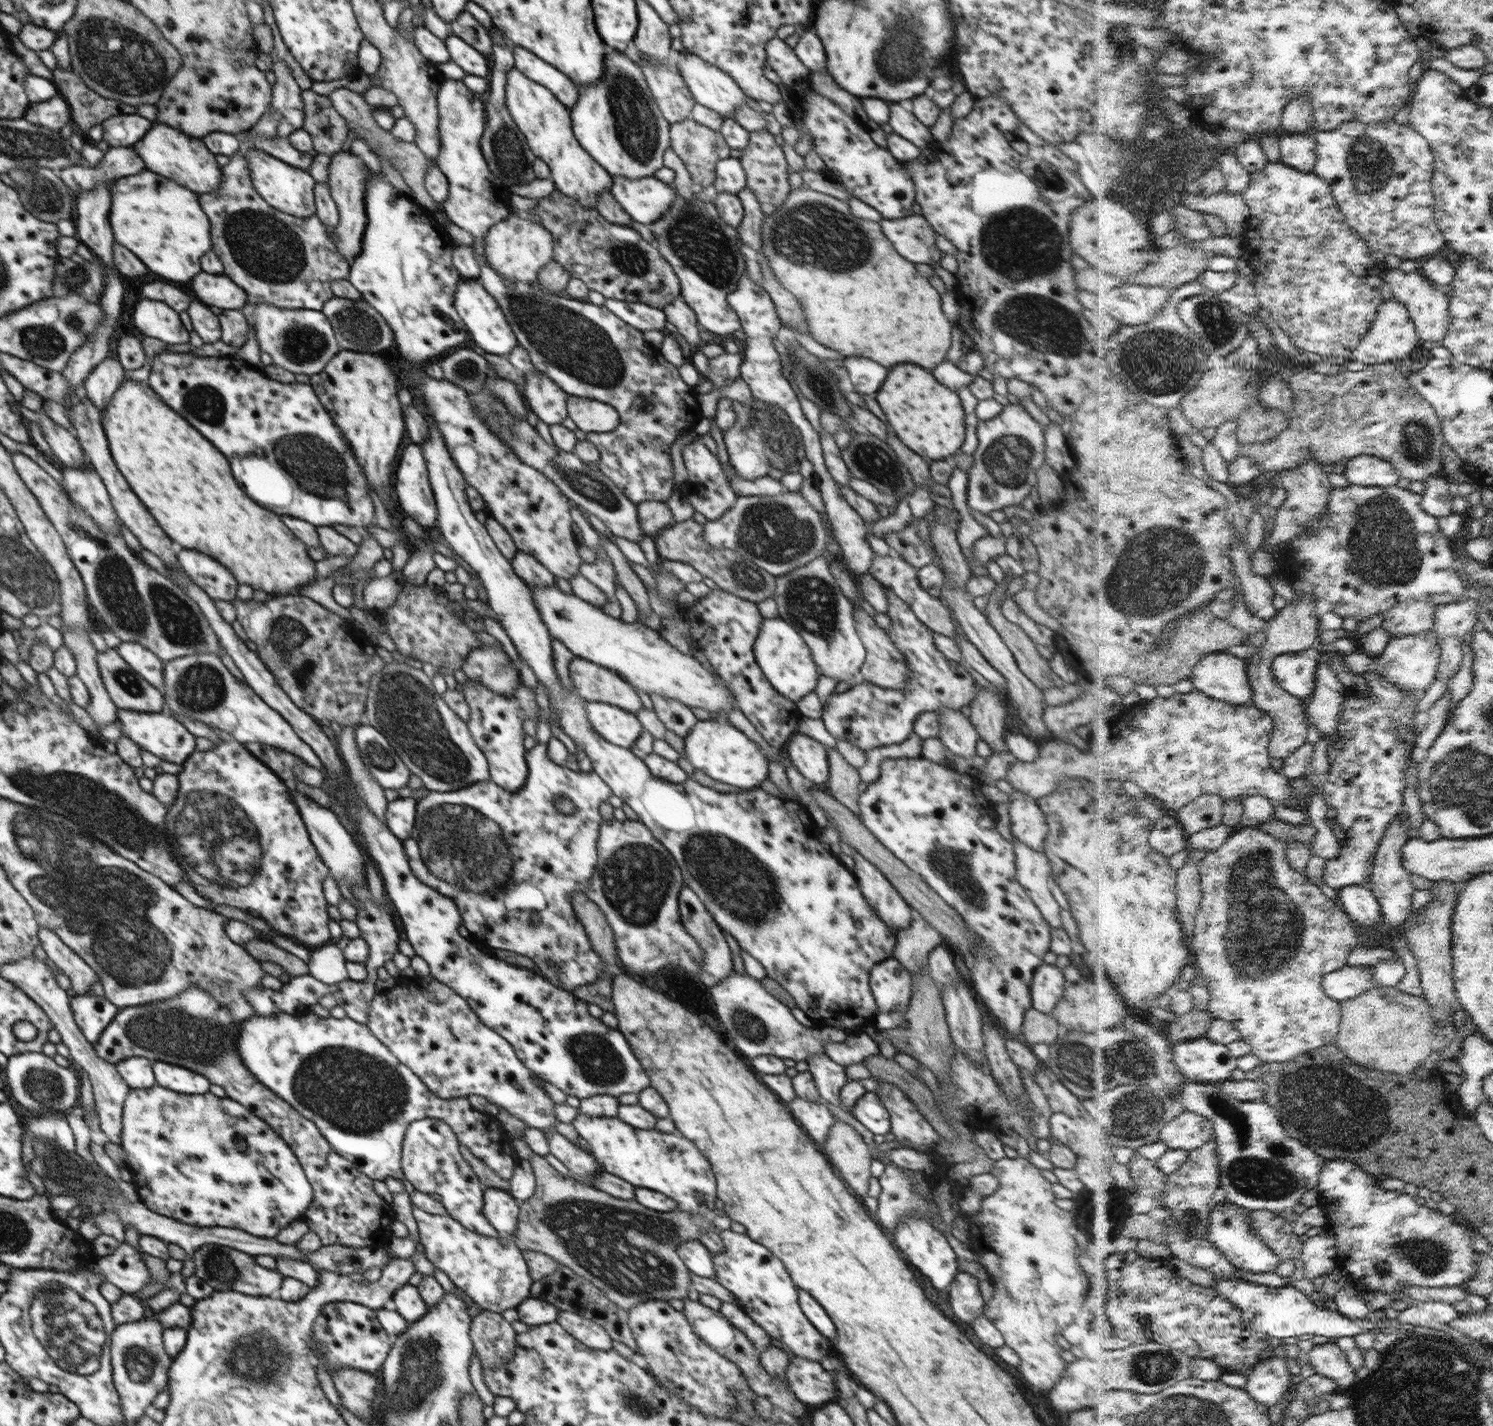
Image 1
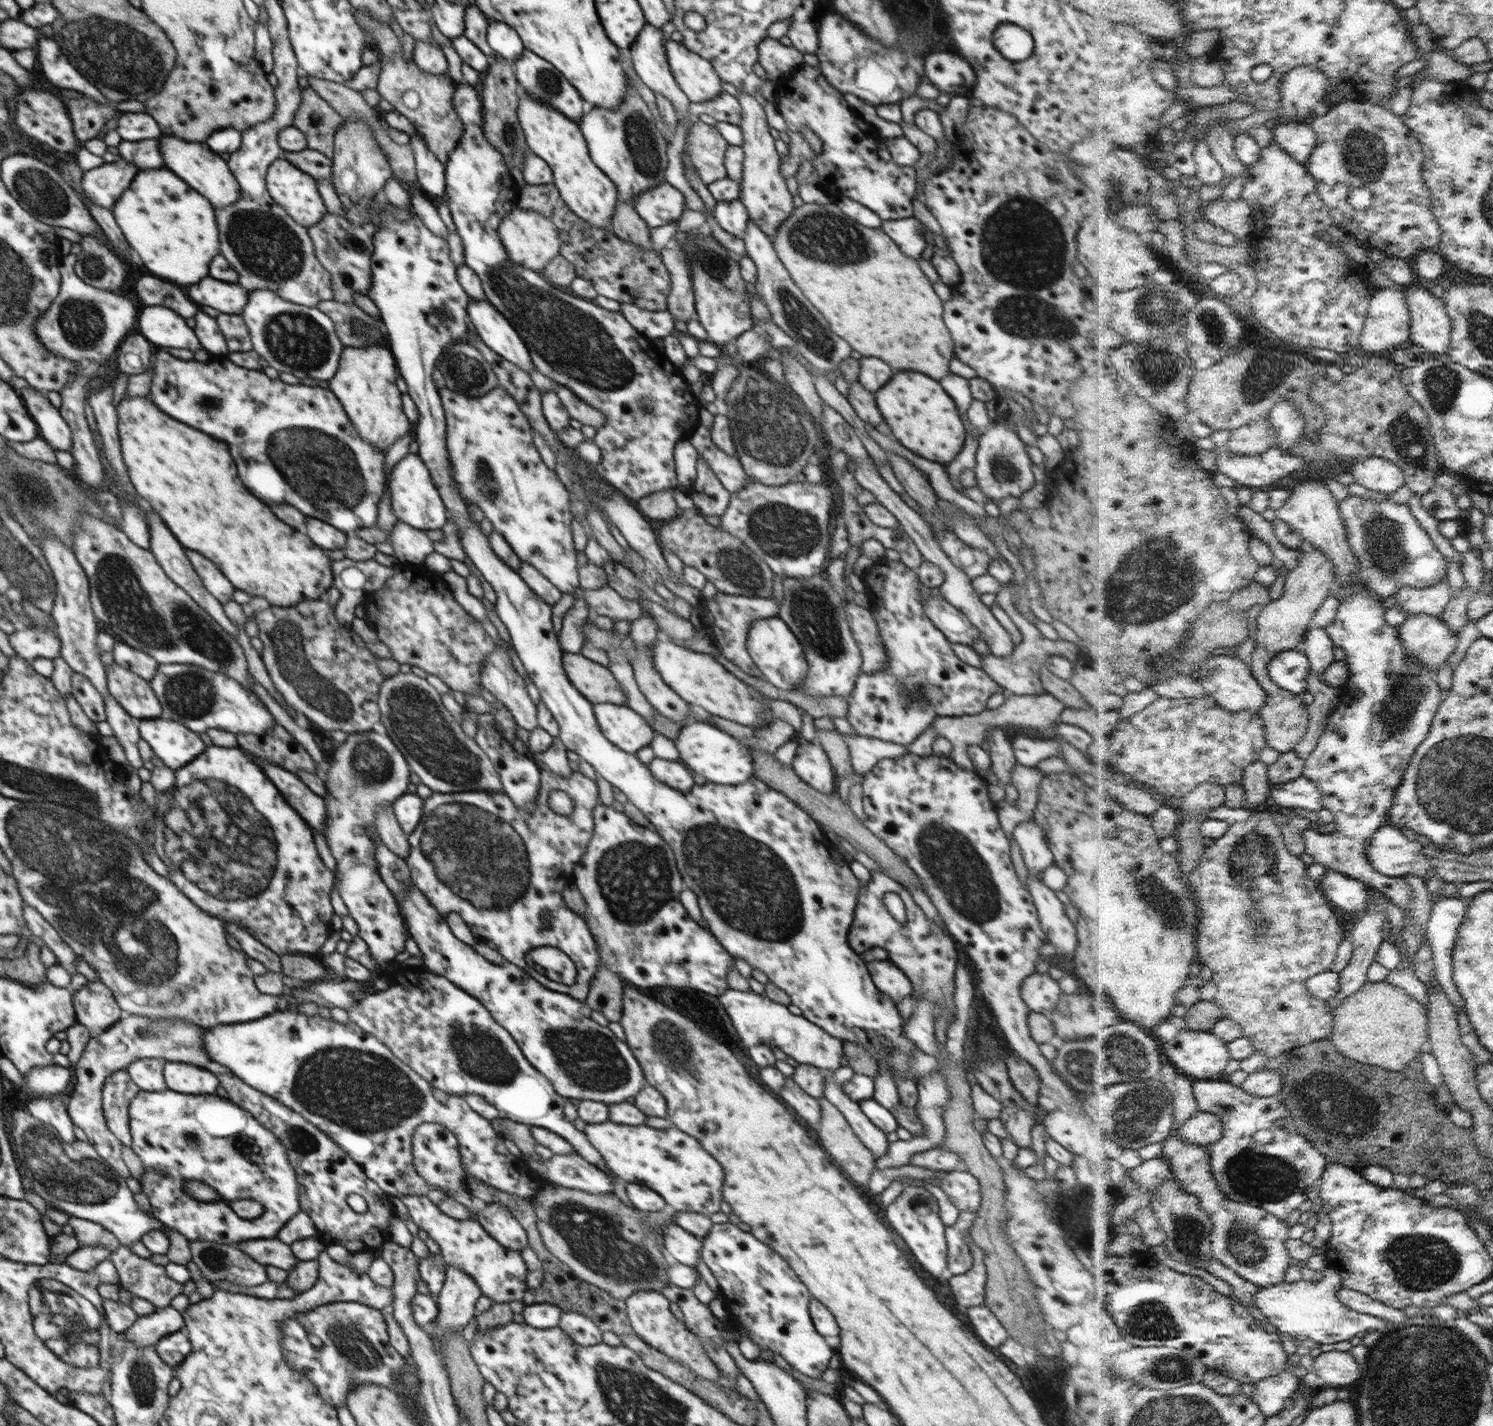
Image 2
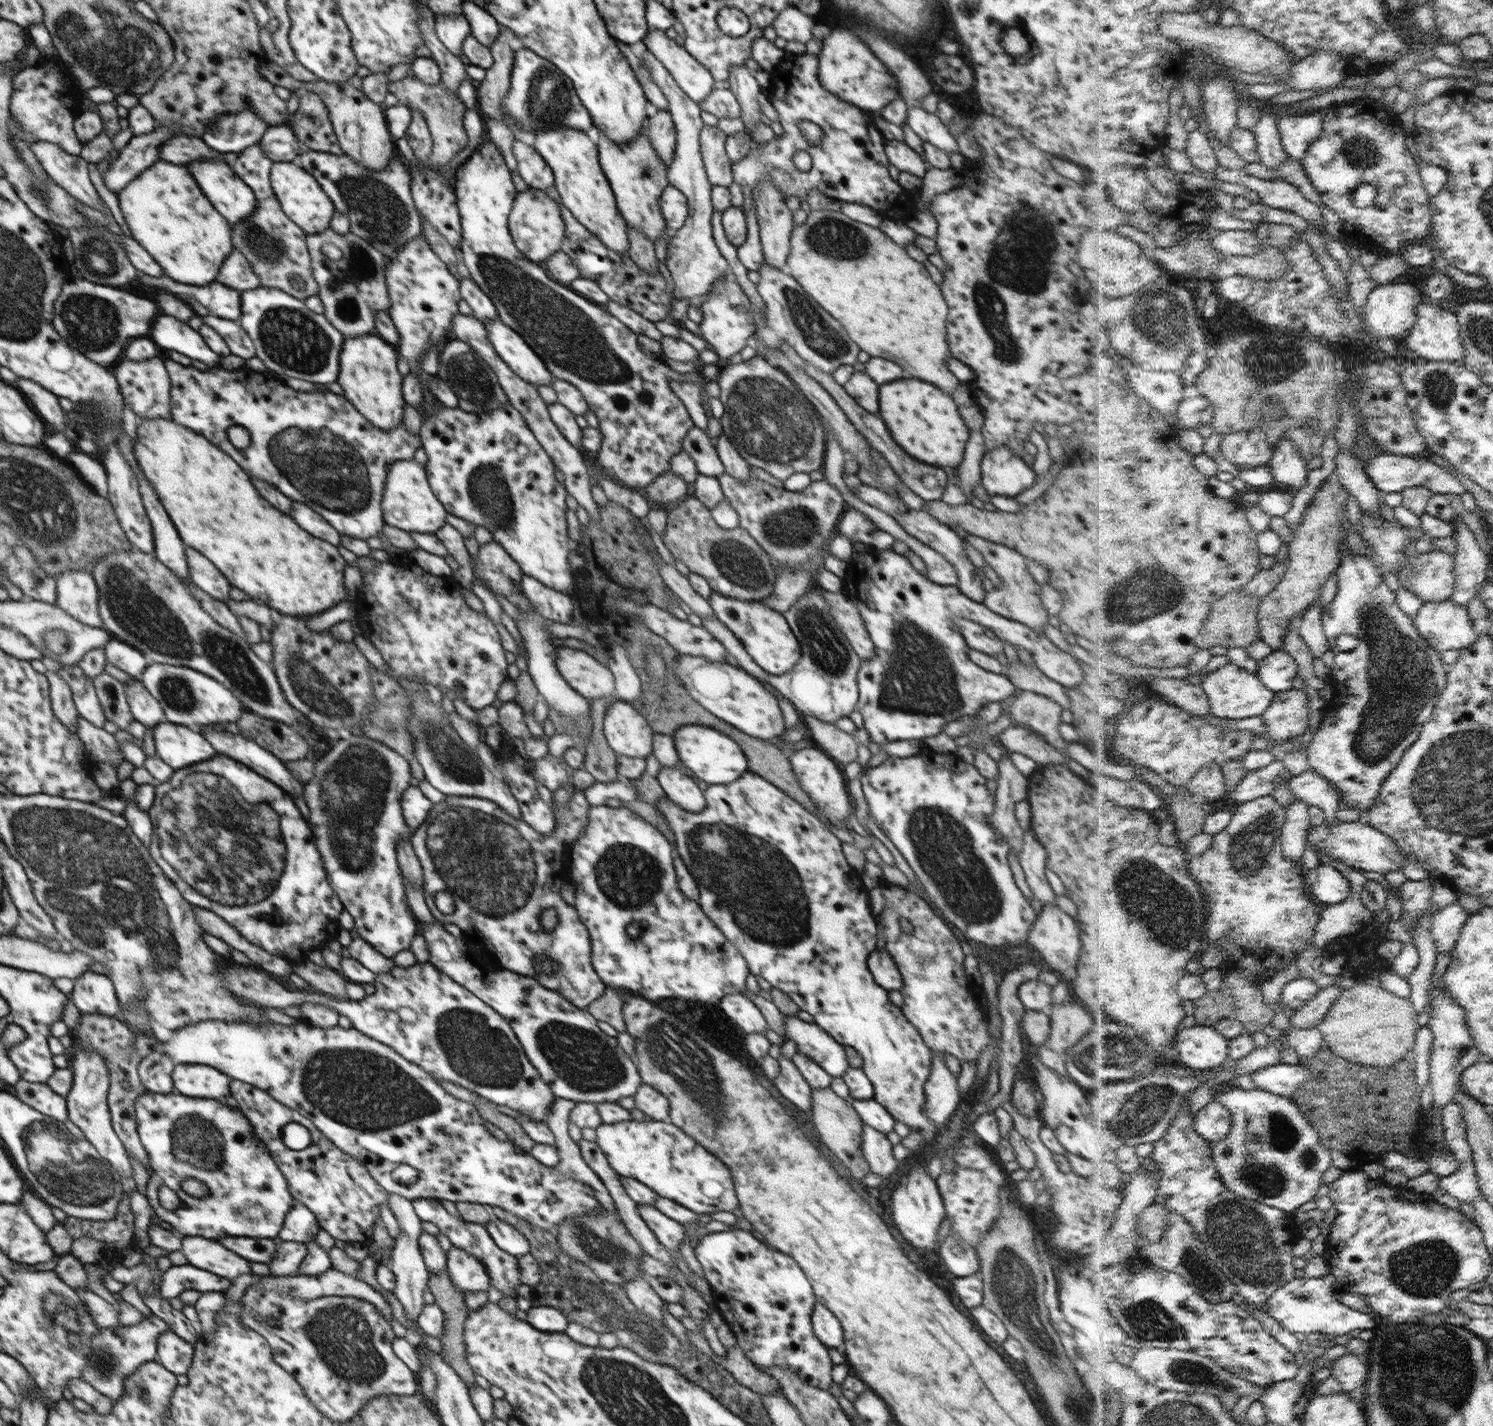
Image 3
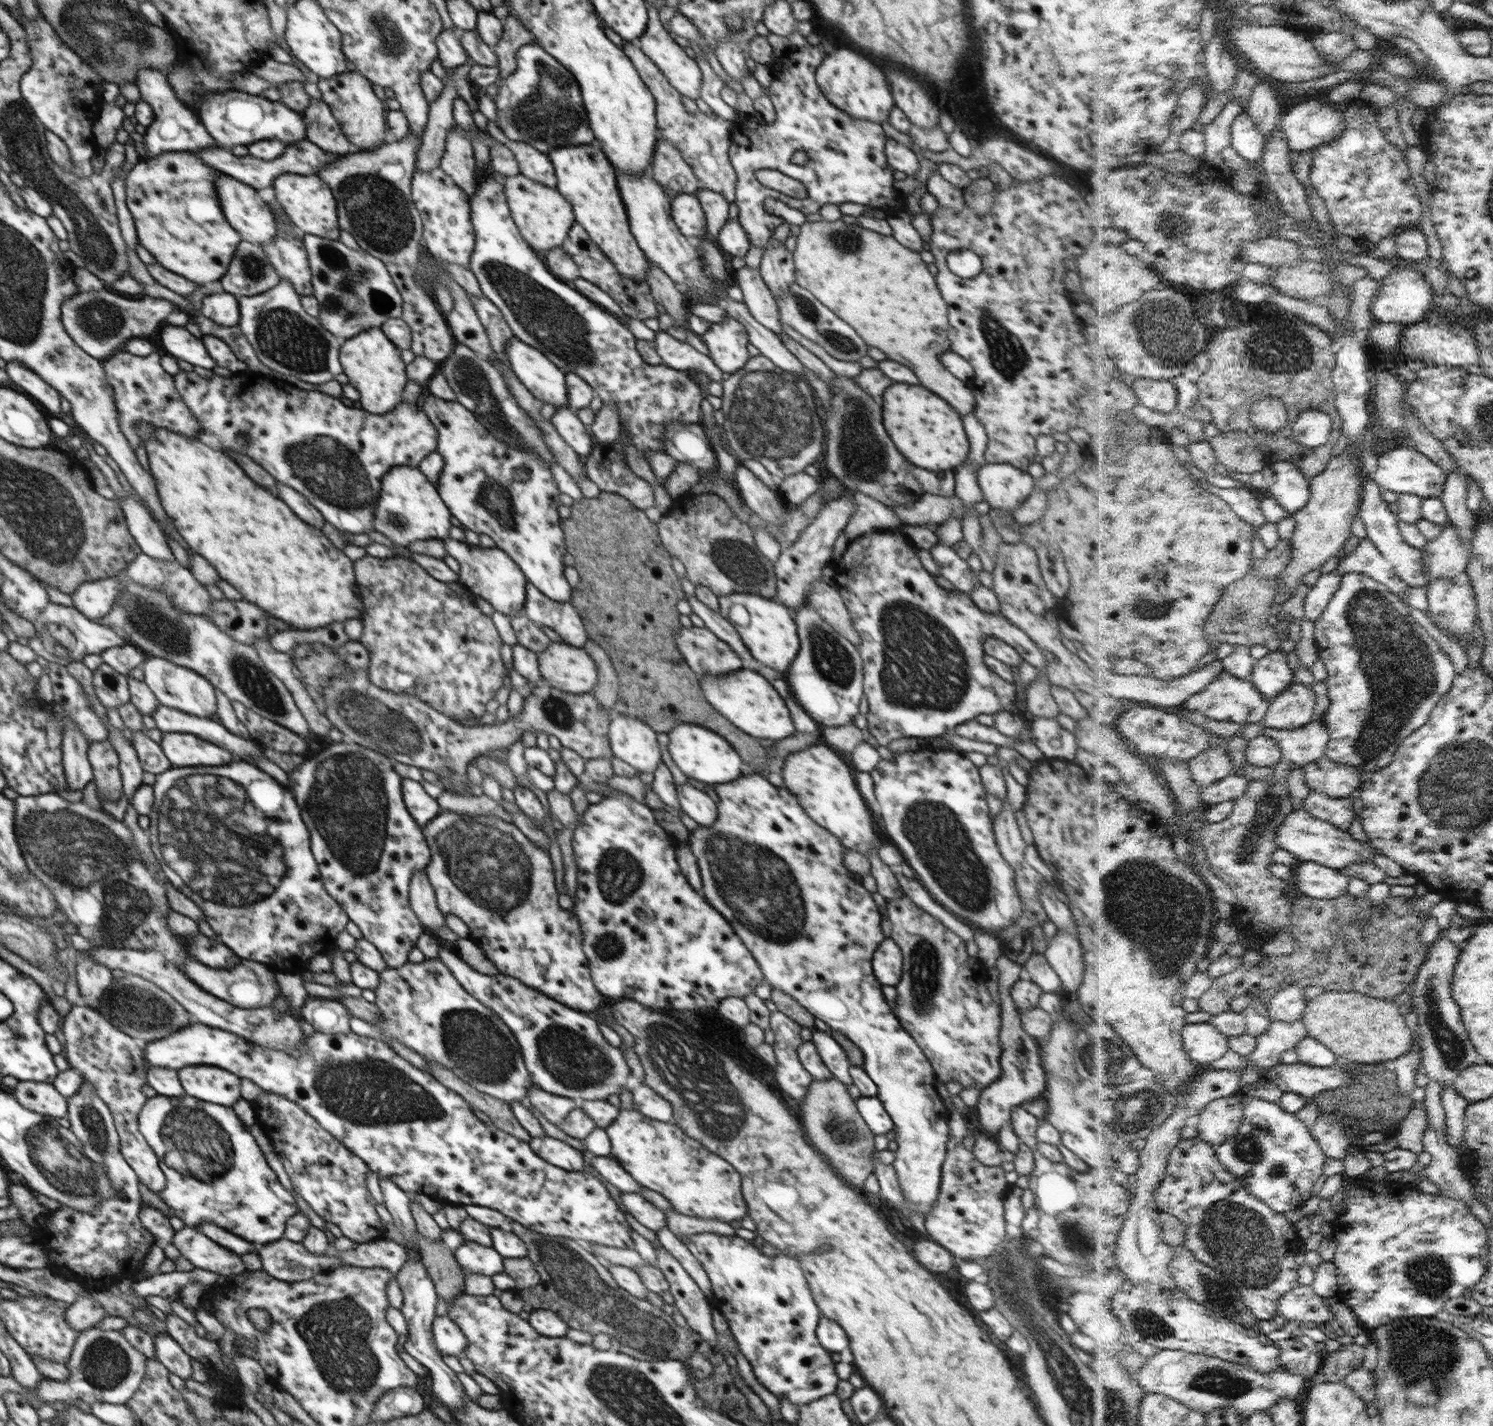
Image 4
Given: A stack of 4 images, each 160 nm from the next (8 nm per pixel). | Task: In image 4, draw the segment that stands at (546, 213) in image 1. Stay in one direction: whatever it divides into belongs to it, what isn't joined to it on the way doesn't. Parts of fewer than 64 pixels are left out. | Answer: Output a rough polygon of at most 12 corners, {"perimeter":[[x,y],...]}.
{"perimeter":[[580,224],[561,247],[629,318],[659,317],[644,280],[622,276]]}

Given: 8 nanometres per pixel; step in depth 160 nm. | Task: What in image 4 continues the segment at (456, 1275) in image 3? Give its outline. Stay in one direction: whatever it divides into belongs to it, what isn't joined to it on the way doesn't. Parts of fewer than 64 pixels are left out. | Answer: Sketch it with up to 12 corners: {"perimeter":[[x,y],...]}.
{"perimeter":[[466,1241],[455,1251],[463,1271],[492,1276],[504,1271],[494,1247]]}

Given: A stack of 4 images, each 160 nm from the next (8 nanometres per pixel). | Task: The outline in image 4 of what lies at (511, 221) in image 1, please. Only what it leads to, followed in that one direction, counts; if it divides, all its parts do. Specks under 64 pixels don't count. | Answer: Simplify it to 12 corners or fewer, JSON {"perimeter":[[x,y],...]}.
{"perimeter":[[521,173],[503,187],[530,248],[560,247],[575,223],[570,201]]}

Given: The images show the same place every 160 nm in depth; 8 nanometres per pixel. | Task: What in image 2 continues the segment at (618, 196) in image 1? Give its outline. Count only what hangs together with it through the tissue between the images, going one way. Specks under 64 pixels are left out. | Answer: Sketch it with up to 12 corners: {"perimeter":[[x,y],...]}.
{"perimeter":[[666,181],[632,204],[649,228],[678,222],[684,194]]}

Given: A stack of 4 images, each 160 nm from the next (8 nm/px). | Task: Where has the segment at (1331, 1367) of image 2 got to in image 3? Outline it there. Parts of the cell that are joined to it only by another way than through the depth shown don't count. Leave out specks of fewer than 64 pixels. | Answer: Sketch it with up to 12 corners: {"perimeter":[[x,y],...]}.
{"perimeter":[[1346,1353],[1333,1362],[1332,1376],[1347,1393],[1366,1386],[1362,1356]]}

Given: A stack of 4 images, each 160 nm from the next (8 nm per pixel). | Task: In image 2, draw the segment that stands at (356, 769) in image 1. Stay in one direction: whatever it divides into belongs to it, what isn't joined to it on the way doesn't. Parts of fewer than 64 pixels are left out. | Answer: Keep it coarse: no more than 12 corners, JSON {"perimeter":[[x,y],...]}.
{"perimeter":[[377,806],[381,841],[400,858],[410,852],[409,835],[393,807]]}

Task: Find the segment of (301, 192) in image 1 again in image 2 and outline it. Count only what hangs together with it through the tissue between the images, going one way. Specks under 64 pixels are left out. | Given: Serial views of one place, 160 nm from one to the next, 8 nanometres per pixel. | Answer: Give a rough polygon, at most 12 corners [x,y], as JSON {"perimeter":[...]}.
{"perimeter":[[283,158],[268,168],[276,204],[304,228],[327,213],[317,180]]}

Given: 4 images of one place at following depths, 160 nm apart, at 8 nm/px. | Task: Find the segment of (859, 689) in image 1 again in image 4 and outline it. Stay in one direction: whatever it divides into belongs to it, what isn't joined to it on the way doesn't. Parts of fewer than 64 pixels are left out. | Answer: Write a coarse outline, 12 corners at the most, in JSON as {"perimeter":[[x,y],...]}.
{"perimeter":[[904,536],[849,542],[879,745],[1015,712],[988,637],[1044,669],[1012,617],[940,587]]}

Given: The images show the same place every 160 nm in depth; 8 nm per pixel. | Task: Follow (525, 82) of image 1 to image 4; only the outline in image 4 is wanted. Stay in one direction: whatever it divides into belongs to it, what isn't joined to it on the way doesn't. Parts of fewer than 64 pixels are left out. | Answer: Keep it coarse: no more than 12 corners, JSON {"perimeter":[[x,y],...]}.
{"perimeter":[[597,143],[547,155],[555,189],[622,276],[651,266]]}

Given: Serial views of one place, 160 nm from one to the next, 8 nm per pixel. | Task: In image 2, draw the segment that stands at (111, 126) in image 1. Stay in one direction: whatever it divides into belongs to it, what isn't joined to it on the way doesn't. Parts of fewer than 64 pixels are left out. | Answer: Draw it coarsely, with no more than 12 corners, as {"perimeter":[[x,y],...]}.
{"perimeter":[[146,112],[122,113],[117,132],[122,141],[163,136]]}

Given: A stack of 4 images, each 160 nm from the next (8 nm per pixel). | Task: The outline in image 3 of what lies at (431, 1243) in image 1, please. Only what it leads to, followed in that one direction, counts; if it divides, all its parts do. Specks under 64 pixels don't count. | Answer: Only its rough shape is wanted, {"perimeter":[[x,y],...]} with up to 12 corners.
{"perimeter":[[412,1199],[452,1247],[473,1254],[491,1285],[517,1297],[518,1258],[496,1246],[485,1225],[452,1216],[442,1202]]}

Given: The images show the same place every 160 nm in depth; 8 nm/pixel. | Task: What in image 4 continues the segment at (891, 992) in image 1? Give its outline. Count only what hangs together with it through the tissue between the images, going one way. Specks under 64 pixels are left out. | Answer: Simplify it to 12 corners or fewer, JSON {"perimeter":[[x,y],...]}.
{"perimeter":[[891,937],[874,951],[872,966],[881,985],[896,986],[903,954]]}

